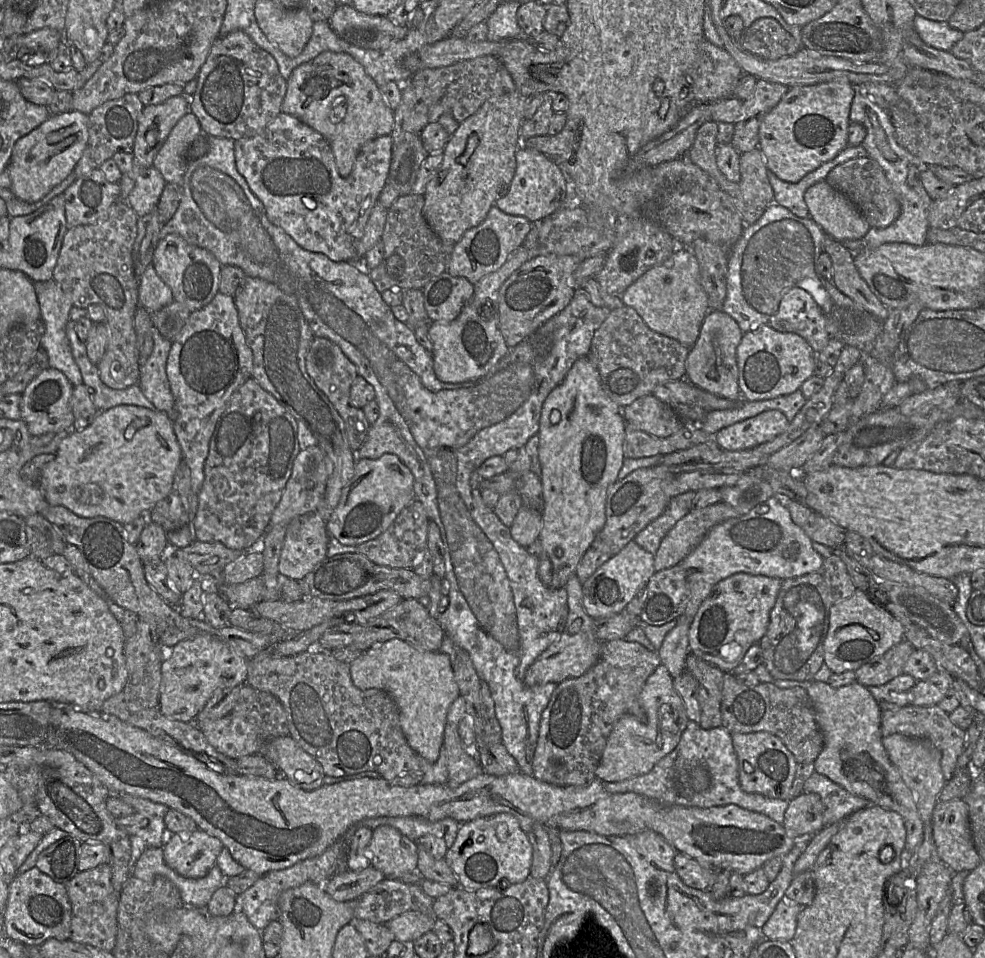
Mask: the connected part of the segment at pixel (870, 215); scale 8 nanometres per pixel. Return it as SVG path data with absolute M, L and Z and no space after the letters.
M855 158L838 165L830 171L826 182L844 194L857 207L870 227L885 228L891 225L901 213L901 205L877 161L870 158Z

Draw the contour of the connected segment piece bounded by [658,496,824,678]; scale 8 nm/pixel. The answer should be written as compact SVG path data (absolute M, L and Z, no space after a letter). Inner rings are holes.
M776 496L770 497L738 518L728 519L712 527L700 544L678 563L686 574L690 600L685 612L678 618L675 628L666 635L658 652L672 678L679 676L686 670L686 658L691 652L690 627L701 604L708 598L718 582L738 572L765 575L782 580L815 572L821 568L824 558L813 548L813 542L805 531L793 521L789 509L782 503L781 497Z

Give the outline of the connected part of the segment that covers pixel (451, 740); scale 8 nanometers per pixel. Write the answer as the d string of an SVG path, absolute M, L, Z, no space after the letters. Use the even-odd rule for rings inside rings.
M459 696L449 707L443 743L447 754L447 784L452 788L485 773L475 753L463 745L459 736L458 727L463 716L467 716L466 703Z

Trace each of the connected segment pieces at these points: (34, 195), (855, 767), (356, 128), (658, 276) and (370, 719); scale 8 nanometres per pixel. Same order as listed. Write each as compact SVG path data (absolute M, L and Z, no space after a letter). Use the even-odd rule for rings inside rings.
M79 111L52 115L14 145L8 170L11 191L29 203L38 202L74 169L88 140L88 116Z
M812 681L806 691L824 738L823 749L813 762L815 771L850 793L899 813L906 827L906 853L913 855L922 843L924 824L911 790L903 781L897 767L890 761L884 747L880 703L867 686L858 682L833 687L828 682Z
M324 51L292 71L286 80L281 112L294 116L325 138L334 154L338 173L343 178L350 175L360 149L367 142L390 135L394 128L393 110L386 103L379 86L351 55L340 52Z
M677 247L664 262L647 270L621 295L623 303L634 308L653 331L673 338L688 348L697 341L703 320L710 311L707 294L701 284L699 265L689 248Z
M311 645L308 651L292 657L280 657L262 651L249 659L246 683L260 691L275 695L287 715L290 735L299 746L323 768L325 775L344 777L364 771L376 771L387 781L407 773L422 773L432 763L413 750L401 729L399 708L385 691L375 688L361 690L351 679L350 665L335 659L330 651Z

